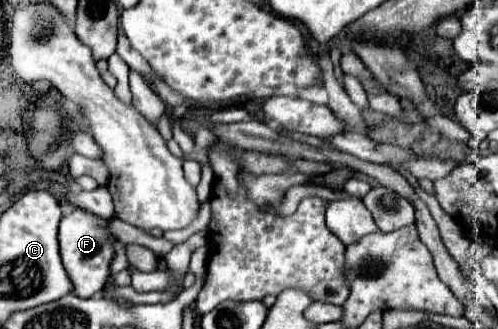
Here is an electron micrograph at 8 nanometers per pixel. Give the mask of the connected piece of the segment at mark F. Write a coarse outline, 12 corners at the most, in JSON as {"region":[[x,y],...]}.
{"region":[[62,217],[60,257],[74,295],[102,291],[114,241],[108,221]]}

